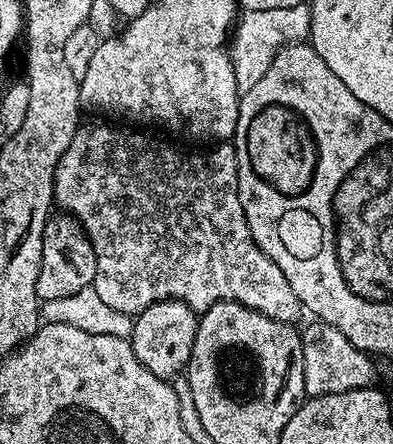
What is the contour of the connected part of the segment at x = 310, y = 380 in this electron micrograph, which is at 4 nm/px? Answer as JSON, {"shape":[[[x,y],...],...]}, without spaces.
{"shape":[[[313,318],[306,328],[300,329],[303,346],[303,386],[306,397],[326,396],[327,394],[343,394],[347,390],[374,387],[377,368],[374,357],[361,352],[335,326]]]}

